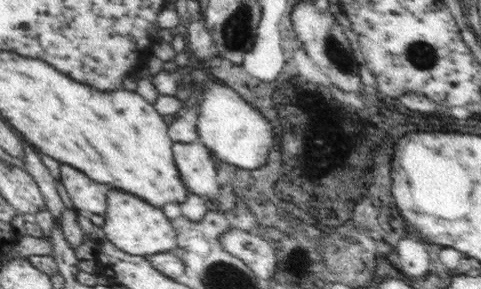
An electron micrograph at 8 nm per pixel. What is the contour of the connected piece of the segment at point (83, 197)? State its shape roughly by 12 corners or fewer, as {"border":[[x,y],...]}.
{"border":[[72,166],[60,179],[75,208],[104,215],[108,186]]}

